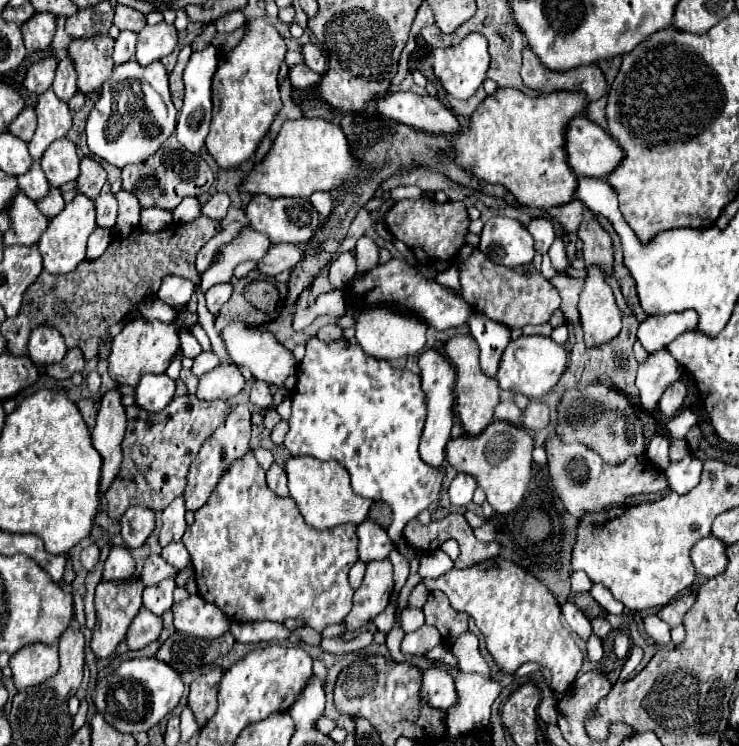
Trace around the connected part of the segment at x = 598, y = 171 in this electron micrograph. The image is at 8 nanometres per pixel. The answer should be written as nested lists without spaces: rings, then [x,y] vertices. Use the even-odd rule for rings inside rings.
[[[586,116],[574,118],[568,124],[566,152],[570,168],[576,176],[584,178],[606,180],[606,176],[624,160],[618,142]]]

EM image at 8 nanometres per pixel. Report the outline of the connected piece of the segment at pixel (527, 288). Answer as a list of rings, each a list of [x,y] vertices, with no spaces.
[[[474,250],[460,268],[462,298],[474,312],[480,312],[494,322],[502,322],[508,328],[524,328],[526,324],[546,324],[554,310],[560,308],[558,290],[532,266],[524,264],[518,268],[504,268],[494,264],[480,250]]]

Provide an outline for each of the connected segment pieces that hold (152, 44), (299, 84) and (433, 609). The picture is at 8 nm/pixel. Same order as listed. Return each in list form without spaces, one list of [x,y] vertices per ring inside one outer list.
[[[160,22],[156,26],[144,26],[144,30],[138,34],[136,62],[140,66],[148,66],[156,60],[162,60],[176,48],[176,42],[178,42],[178,32],[174,24]]]
[[[301,65],[295,66],[289,74],[291,84],[295,88],[300,90],[308,88],[309,86],[314,86],[321,81],[322,75],[308,70],[305,66],[301,68]]]
[[[440,590],[430,592],[428,602],[424,606],[424,614],[426,614],[426,624],[438,628],[442,642],[446,646],[452,646],[452,642],[456,642],[460,634],[468,632],[468,614],[456,612],[450,606],[446,594]]]

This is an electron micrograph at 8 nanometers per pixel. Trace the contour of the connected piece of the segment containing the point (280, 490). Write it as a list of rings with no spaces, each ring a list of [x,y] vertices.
[[[272,464],[270,470],[266,472],[266,478],[268,478],[270,490],[274,490],[278,496],[286,496],[288,494],[288,478],[286,478],[282,466]]]

